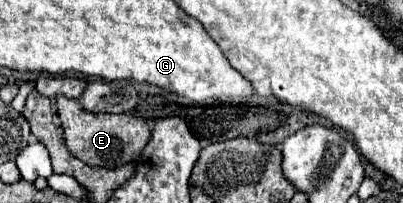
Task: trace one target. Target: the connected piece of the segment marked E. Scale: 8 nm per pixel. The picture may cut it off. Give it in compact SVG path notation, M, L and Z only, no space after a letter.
M59 97L57 99L57 115L61 119L65 145L87 165L95 167L121 167L127 163L135 163L151 139L153 119L145 121L139 115L111 115L111 113L87 113L81 109L81 103L75 99Z

